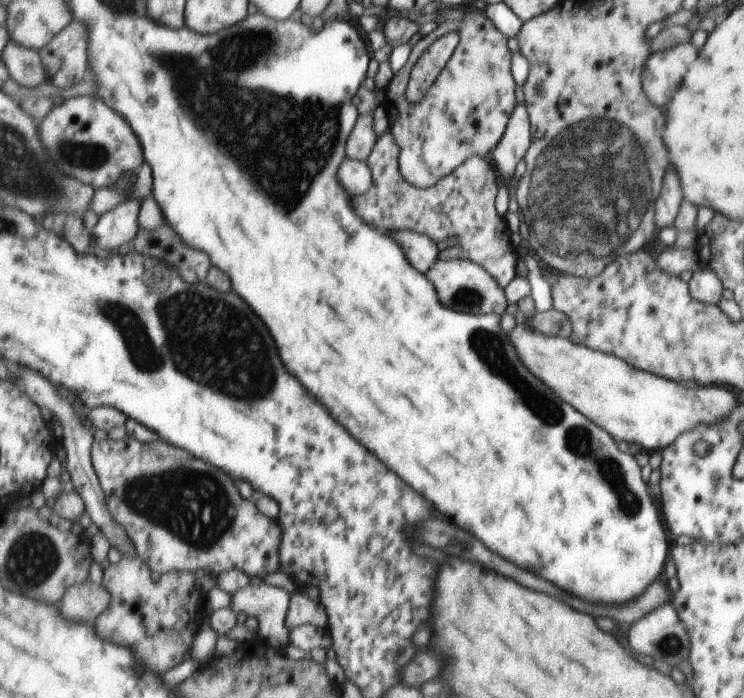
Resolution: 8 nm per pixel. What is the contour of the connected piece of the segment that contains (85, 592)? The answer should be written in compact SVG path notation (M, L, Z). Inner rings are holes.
M87 580L84 584L73 586L64 600L64 614L72 620L96 622L112 604L112 596L106 586Z

